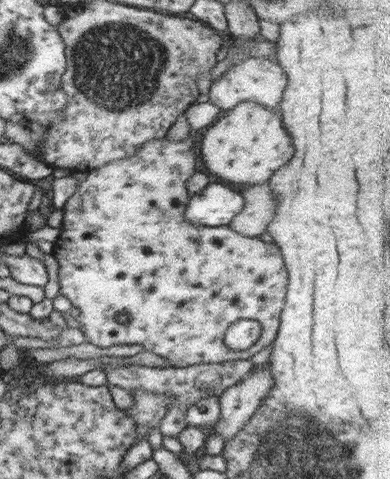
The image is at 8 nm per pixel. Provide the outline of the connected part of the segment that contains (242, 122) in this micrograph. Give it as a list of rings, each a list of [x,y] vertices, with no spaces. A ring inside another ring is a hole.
[[[240,102],[238,108],[224,112],[218,122],[207,127],[202,138],[200,148],[206,168],[218,178],[234,184],[268,183],[274,172],[294,154],[290,136],[282,126],[280,114],[266,110],[256,102]]]

